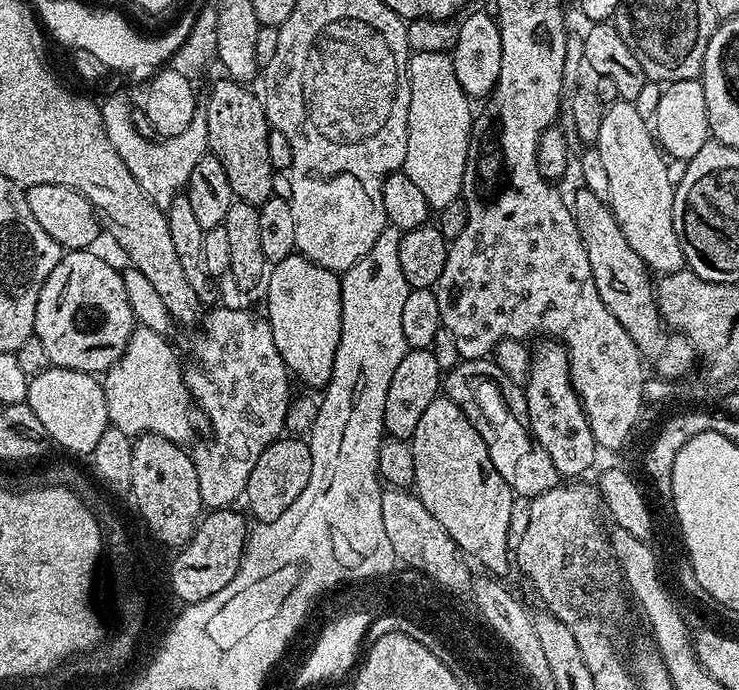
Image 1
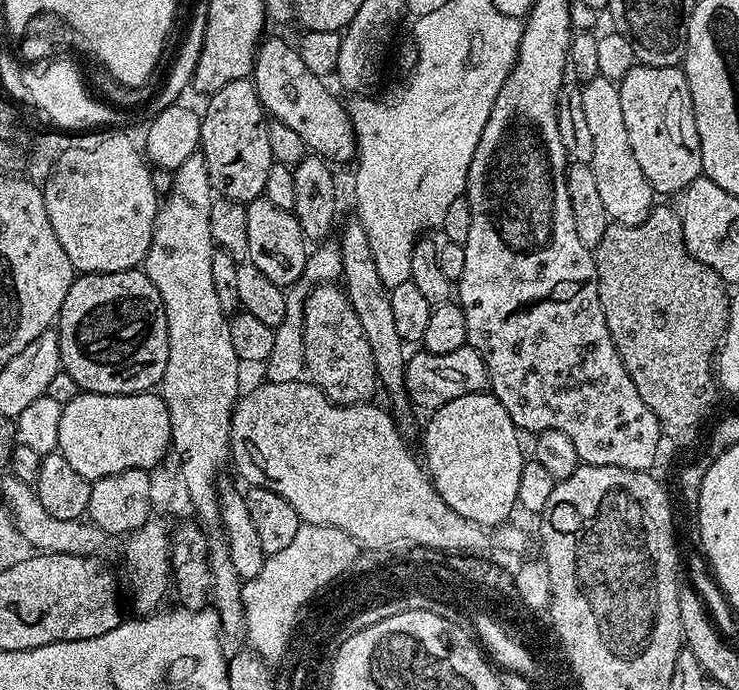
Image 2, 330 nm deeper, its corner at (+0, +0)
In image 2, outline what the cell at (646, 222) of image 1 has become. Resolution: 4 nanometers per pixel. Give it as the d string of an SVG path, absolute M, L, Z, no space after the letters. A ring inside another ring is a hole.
M597 75L580 88L580 93L586 122L590 122L590 134L594 138L594 158L591 166L594 170L594 179L598 181L598 194L606 206L608 219L617 224L638 226L652 212L654 193L646 174L642 174L642 166L638 166L638 161L634 159L634 150L630 150L630 137L626 135L626 121L622 115L622 98L617 81Z

